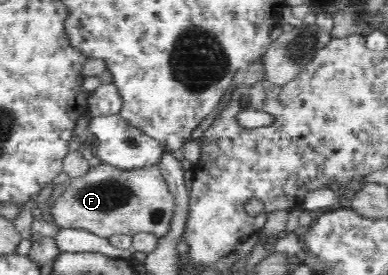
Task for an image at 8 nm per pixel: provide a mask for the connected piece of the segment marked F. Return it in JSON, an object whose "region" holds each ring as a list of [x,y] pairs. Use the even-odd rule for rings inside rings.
{"region":[[[101,162],[98,166],[89,167],[85,175],[71,178],[67,189],[52,205],[50,213],[53,217],[52,224],[55,223],[57,229],[60,230],[66,228],[83,229],[107,239],[120,234],[133,237],[144,232],[155,235],[159,239],[169,233],[175,209],[176,201],[162,176],[159,164],[123,169]]]}

